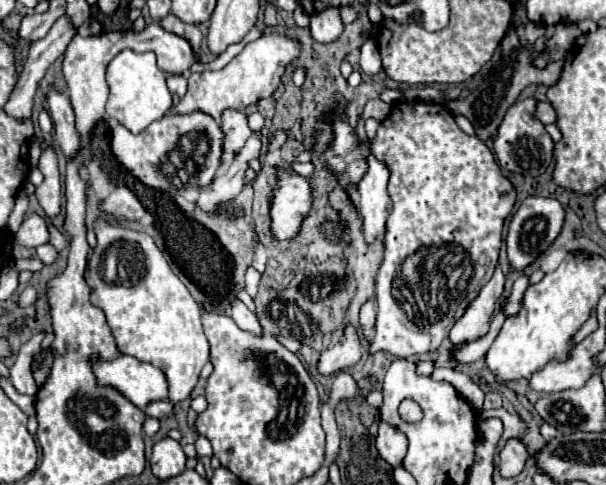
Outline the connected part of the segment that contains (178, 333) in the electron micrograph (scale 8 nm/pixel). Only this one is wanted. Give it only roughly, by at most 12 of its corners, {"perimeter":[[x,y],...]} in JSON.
{"perimeter":[[95,223],[91,303],[183,401],[201,311],[147,233]]}

